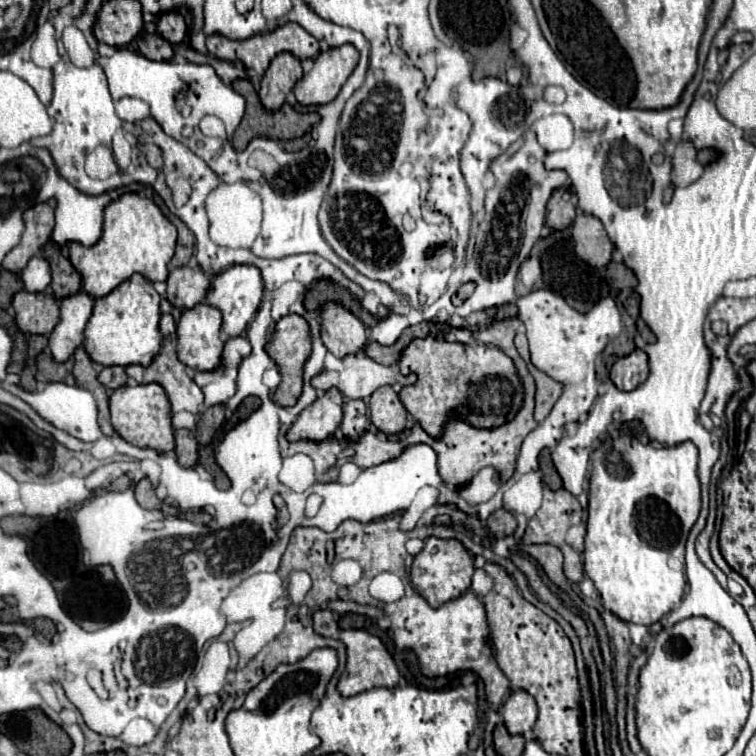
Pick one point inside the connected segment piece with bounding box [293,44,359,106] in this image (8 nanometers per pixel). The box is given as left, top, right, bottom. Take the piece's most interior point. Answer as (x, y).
(332, 68)

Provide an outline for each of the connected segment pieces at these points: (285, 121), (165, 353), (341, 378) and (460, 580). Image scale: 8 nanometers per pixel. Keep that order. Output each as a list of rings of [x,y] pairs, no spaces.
[[[235,80],[231,86],[233,86],[233,90],[235,90],[237,94],[243,94],[243,98],[247,100],[245,116],[243,116],[243,120],[241,120],[241,124],[239,124],[239,128],[235,130],[233,140],[231,140],[231,142],[233,142],[233,148],[235,148],[237,152],[243,152],[253,138],[269,138],[269,140],[293,140],[293,138],[299,138],[299,136],[303,136],[305,132],[309,132],[309,130],[313,128],[313,124],[317,124],[317,122],[321,120],[317,112],[299,114],[299,112],[293,110],[289,104],[285,104],[285,106],[283,106],[281,110],[277,110],[277,112],[267,112],[267,110],[261,106],[261,102],[259,102],[259,98],[257,98],[257,92],[255,92],[255,88],[253,88],[253,84],[251,84],[249,80]]]
[[[163,314],[161,318],[161,334],[163,334],[163,348],[159,352],[159,356],[151,362],[151,366],[143,368],[143,366],[127,366],[127,374],[129,378],[133,378],[137,384],[151,384],[151,382],[159,382],[159,386],[163,386],[163,390],[169,396],[169,402],[173,406],[173,412],[179,410],[187,410],[195,416],[199,416],[201,406],[203,406],[203,392],[201,388],[193,382],[193,376],[187,374],[187,366],[179,362],[177,358],[177,332],[175,332],[175,320],[171,314]]]
[[[357,354],[357,356],[345,356],[343,358],[345,368],[341,372],[331,372],[323,370],[317,374],[311,384],[315,390],[329,390],[329,388],[339,388],[341,394],[349,400],[369,400],[371,394],[379,386],[409,386],[411,382],[417,382],[415,374],[403,376],[397,368],[393,366],[383,366],[373,362],[367,354]]]
[[[427,538],[425,548],[413,558],[411,566],[411,584],[415,590],[429,602],[431,608],[439,608],[441,604],[457,598],[459,594],[467,592],[471,586],[473,574],[473,558],[457,540],[441,540],[441,538]]]

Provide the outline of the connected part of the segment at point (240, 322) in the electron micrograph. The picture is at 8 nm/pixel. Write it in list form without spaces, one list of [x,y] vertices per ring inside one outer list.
[[[233,266],[233,268],[217,274],[215,280],[213,280],[213,286],[207,294],[207,302],[221,310],[221,314],[223,314],[223,332],[229,338],[241,336],[247,330],[247,326],[253,320],[255,312],[259,310],[263,298],[265,298],[263,276],[261,276],[261,270],[255,268],[255,266]]]

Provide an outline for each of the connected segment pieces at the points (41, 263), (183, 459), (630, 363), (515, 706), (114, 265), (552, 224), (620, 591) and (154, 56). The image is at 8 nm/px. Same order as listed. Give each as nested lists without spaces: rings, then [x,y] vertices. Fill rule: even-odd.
[[[31,258],[21,272],[21,280],[27,292],[43,292],[51,284],[49,262],[45,258]]]
[[[187,428],[175,430],[175,454],[183,468],[193,468],[197,464],[197,440],[195,434]]]
[[[633,350],[629,356],[619,358],[611,368],[611,382],[619,390],[635,390],[639,384],[643,384],[649,376],[647,366],[647,354],[643,350]]]
[[[515,690],[505,700],[501,714],[505,718],[505,726],[509,734],[523,734],[531,730],[537,722],[537,704],[533,696],[529,696],[525,690]]]
[[[123,194],[105,208],[101,240],[89,248],[81,244],[69,244],[69,260],[83,276],[83,290],[93,298],[101,298],[113,292],[135,272],[143,274],[149,282],[165,282],[169,276],[167,266],[175,254],[175,242],[175,226],[171,226],[151,198]]]
[[[559,188],[553,192],[553,196],[547,202],[547,226],[551,230],[565,230],[575,220],[577,210],[577,198],[573,190]],[[559,200],[559,202],[555,202]]]
[[[631,426],[621,430],[621,436],[613,442],[603,442],[599,450],[593,452],[591,456],[591,480],[589,480],[589,520],[587,520],[587,536],[585,536],[585,552],[583,552],[583,562],[585,562],[585,576],[593,580],[595,588],[601,594],[605,610],[613,612],[625,622],[633,624],[645,624],[651,626],[659,622],[669,610],[675,608],[675,604],[681,600],[683,590],[685,590],[685,542],[691,526],[695,524],[701,508],[701,490],[699,490],[699,480],[697,480],[697,446],[693,442],[677,444],[673,448],[669,446],[656,445],[650,442],[642,442],[638,437],[633,436]]]
[[[143,32],[137,40],[139,50],[145,58],[151,58],[155,62],[169,62],[173,58],[173,46],[161,38],[159,34],[147,34]]]

